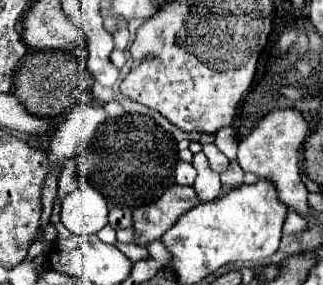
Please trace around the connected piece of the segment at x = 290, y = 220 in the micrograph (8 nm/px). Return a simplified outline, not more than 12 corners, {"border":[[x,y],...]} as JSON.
{"border":[[291,210],[283,234],[297,234],[307,228],[307,220]]}

